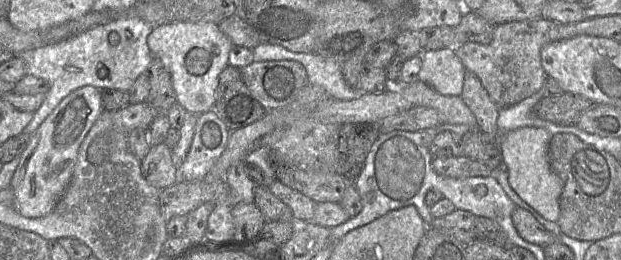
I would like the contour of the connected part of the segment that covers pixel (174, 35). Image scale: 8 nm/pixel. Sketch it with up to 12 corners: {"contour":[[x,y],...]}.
{"contour":[[170,21],[147,37],[188,113],[213,109],[233,46],[218,24]]}

